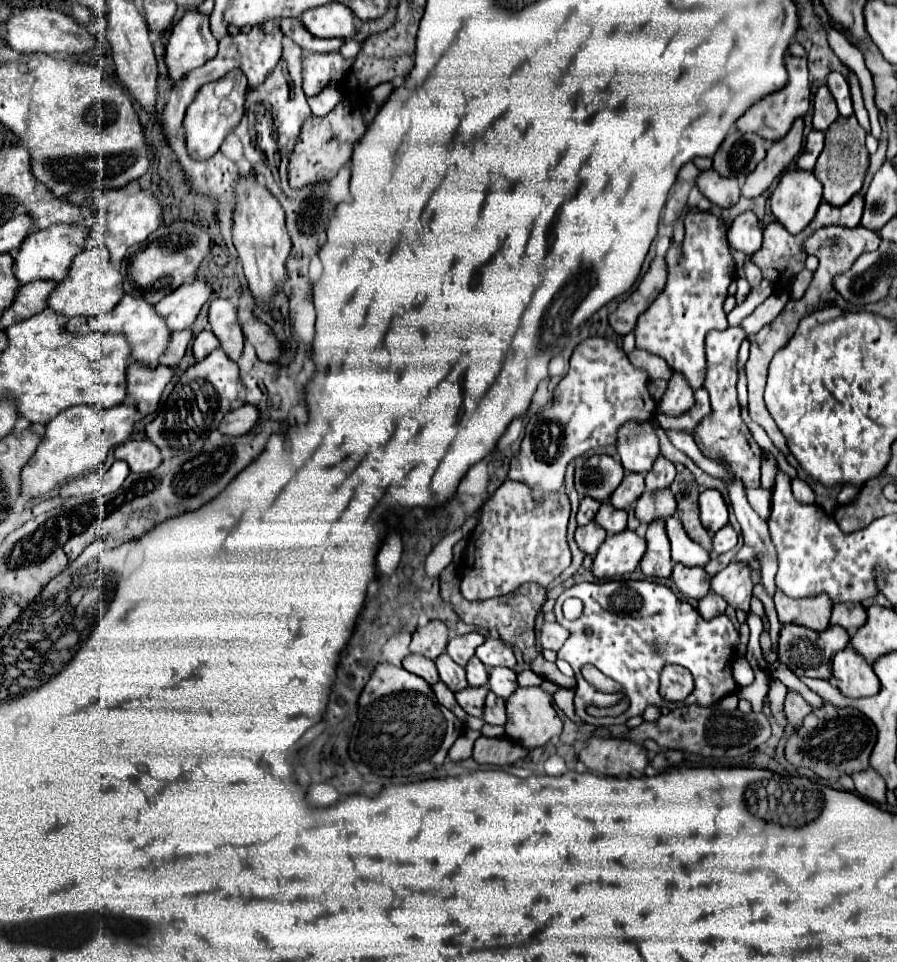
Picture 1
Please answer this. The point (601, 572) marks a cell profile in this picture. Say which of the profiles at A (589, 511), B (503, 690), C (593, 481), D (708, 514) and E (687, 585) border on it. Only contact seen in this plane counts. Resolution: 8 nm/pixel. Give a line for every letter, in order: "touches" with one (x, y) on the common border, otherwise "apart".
A: apart
B: apart
C: apart
D: apart
E: apart

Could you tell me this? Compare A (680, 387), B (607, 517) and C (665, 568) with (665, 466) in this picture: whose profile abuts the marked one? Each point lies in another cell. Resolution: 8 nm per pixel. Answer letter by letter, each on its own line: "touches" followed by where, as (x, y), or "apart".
A: apart
B: apart
C: apart

